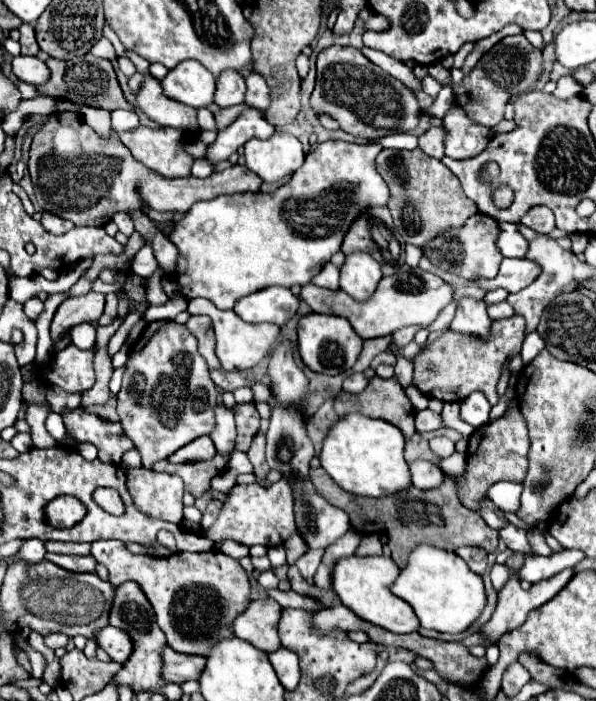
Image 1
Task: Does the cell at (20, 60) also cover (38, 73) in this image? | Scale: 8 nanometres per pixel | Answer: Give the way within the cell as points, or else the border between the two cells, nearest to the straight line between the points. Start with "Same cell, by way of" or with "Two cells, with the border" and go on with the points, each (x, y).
Same cell, by way of (28, 69)

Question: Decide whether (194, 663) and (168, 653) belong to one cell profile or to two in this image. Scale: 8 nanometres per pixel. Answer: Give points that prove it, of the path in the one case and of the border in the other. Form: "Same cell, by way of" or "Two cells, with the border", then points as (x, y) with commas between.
Same cell, by way of (181, 658)

